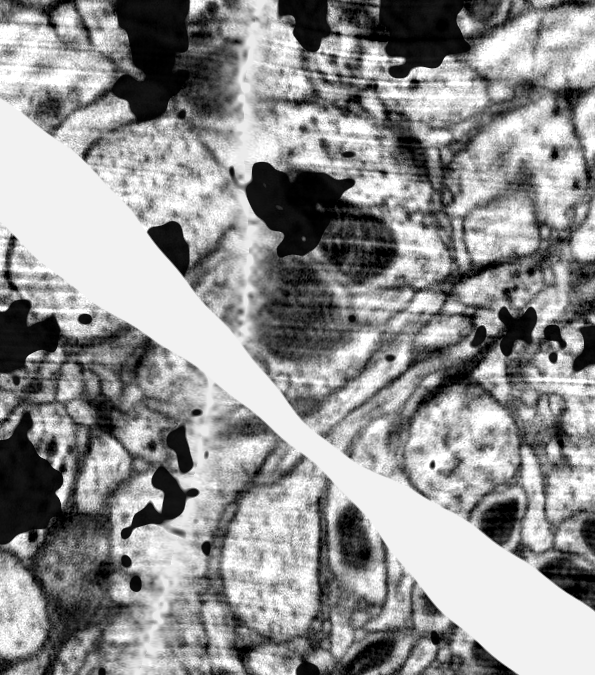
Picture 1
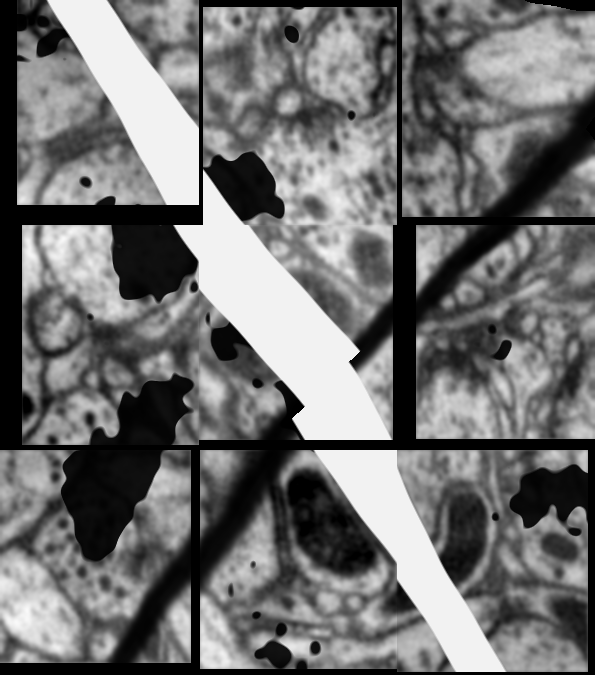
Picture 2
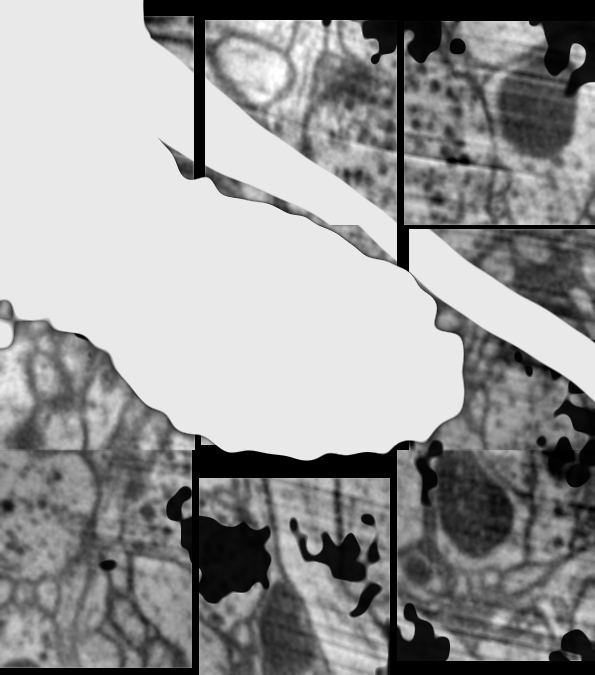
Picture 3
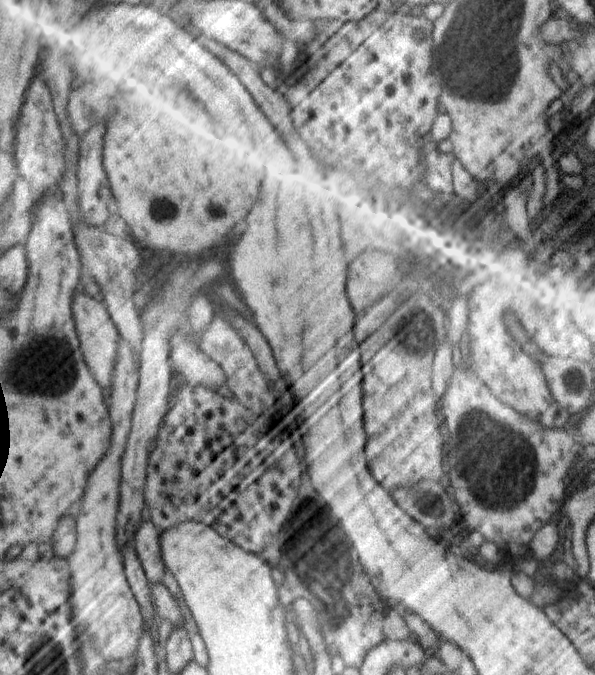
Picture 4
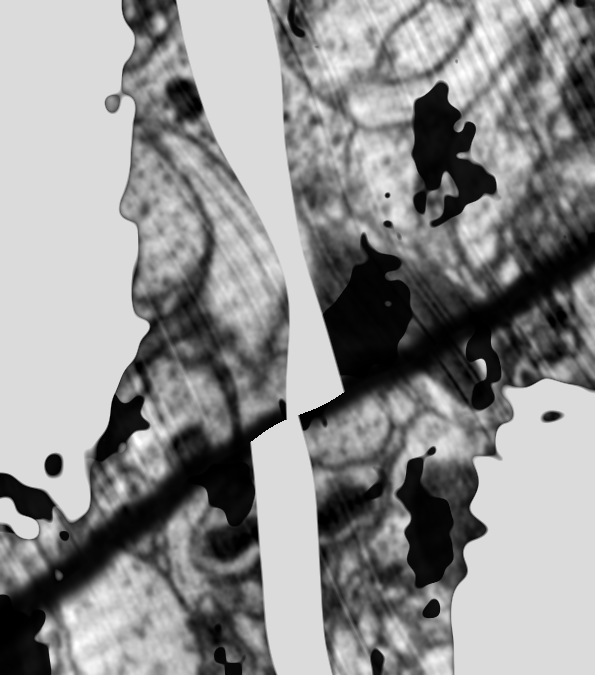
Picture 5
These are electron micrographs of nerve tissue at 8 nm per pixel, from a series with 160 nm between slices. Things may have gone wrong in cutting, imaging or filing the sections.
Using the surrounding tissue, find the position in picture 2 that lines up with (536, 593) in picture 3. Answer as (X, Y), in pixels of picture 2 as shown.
(398, 639)

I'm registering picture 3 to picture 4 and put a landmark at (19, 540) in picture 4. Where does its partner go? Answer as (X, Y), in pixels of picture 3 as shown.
(2, 573)

